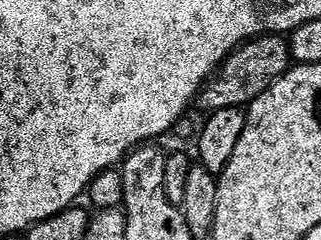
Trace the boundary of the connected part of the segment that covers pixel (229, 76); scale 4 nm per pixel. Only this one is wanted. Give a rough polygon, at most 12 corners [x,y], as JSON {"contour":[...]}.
{"contour":[[264,34],[232,51],[200,88],[204,112],[247,107],[292,62]]}

